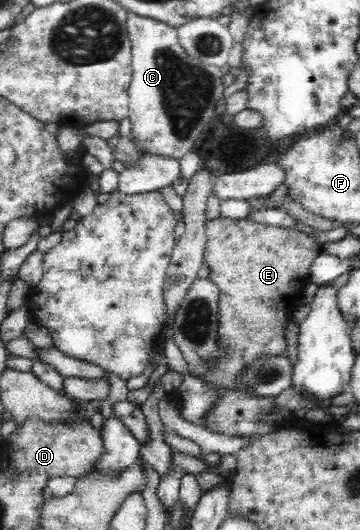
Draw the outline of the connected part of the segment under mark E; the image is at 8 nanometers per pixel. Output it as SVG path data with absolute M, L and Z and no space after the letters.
M220 216L209 221L204 263L209 270L207 278L215 283L220 291L218 344L223 353L211 364L213 365L211 371L204 378L199 378L202 383L215 389L217 393L213 404L208 406L208 413L204 413L199 421L206 426L208 431L226 435L226 437L236 437L240 433L238 430L240 421L262 423L274 409L280 408L276 402L276 396L252 394L252 390L240 382L240 377L255 363L255 360L271 356L280 358L283 357L282 355L287 355L288 323L290 319L293 319L294 309L298 306L304 287L311 282L309 269L325 248L316 239L297 229L268 226L248 217L233 219Z

